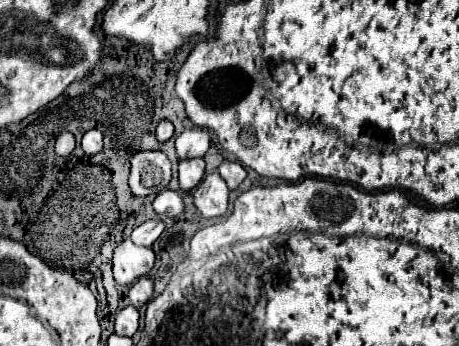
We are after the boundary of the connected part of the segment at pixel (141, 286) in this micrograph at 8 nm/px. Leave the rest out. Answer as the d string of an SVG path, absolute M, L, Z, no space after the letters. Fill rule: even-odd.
M142 276L138 278L132 286L130 286L130 304L134 308L142 308L150 298L152 298L152 280L148 276Z

